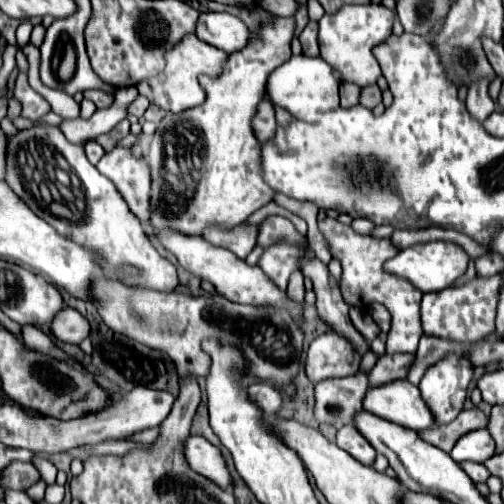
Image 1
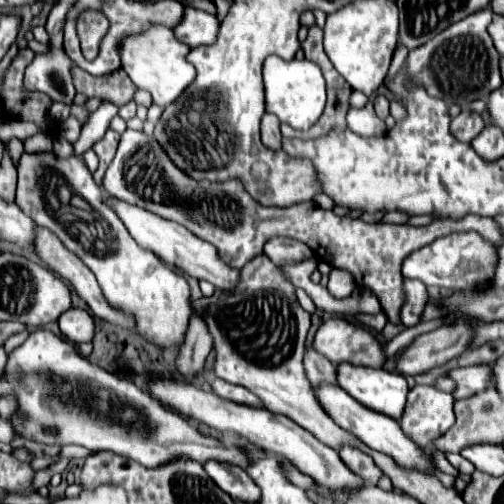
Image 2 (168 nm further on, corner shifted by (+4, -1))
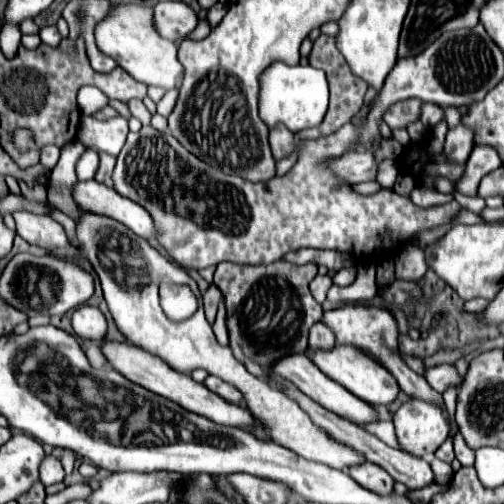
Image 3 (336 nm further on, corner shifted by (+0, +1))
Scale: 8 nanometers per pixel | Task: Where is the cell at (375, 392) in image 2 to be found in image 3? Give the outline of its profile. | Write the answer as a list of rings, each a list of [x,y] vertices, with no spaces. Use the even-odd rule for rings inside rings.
[[[334,347],[332,351],[320,351],[320,353],[310,353],[312,361],[322,369],[324,375],[346,387],[350,393],[360,397],[362,401],[370,405],[390,405],[396,401],[400,387],[398,381],[374,359],[370,359],[364,351],[358,351],[356,347]]]

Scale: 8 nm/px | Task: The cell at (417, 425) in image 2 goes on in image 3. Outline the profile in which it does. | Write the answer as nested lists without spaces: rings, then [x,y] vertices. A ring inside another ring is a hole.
[[[420,399],[402,403],[394,413],[394,427],[402,449],[418,457],[434,455],[450,431],[442,407]]]

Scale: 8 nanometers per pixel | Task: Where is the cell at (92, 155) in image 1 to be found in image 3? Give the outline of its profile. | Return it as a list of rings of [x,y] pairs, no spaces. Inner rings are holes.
[[[88,149],[88,151],[80,157],[80,161],[78,161],[78,165],[76,165],[76,175],[78,175],[78,179],[80,179],[80,181],[92,179],[92,177],[96,175],[96,171],[98,171],[98,163],[100,163],[98,153],[92,151],[92,149]]]

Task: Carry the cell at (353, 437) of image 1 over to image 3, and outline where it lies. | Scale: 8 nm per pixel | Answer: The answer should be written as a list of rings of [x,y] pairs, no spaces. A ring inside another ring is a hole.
[[[366,461],[366,463],[360,463],[360,465],[352,465],[348,469],[348,473],[356,479],[356,483],[360,483],[362,487],[370,489],[370,491],[378,491],[380,495],[388,495],[392,493],[392,485],[394,485],[394,479],[378,465]]]

